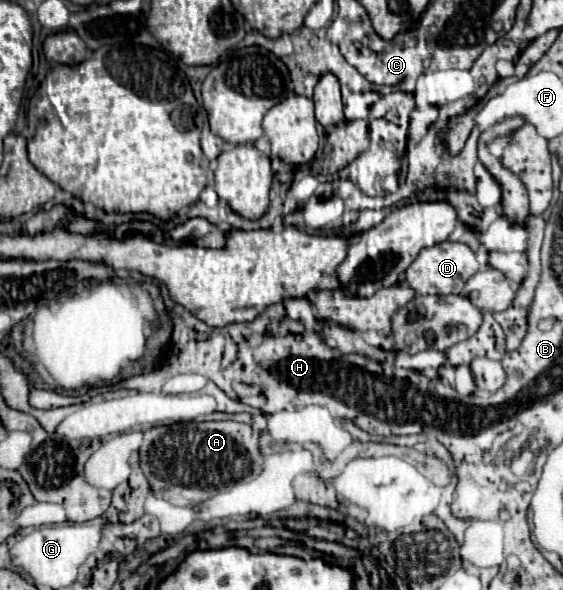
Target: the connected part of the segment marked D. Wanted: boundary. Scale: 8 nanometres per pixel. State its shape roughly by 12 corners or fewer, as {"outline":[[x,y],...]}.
{"outline":[[461,242],[421,250],[405,272],[419,294],[459,294],[479,270]]}

